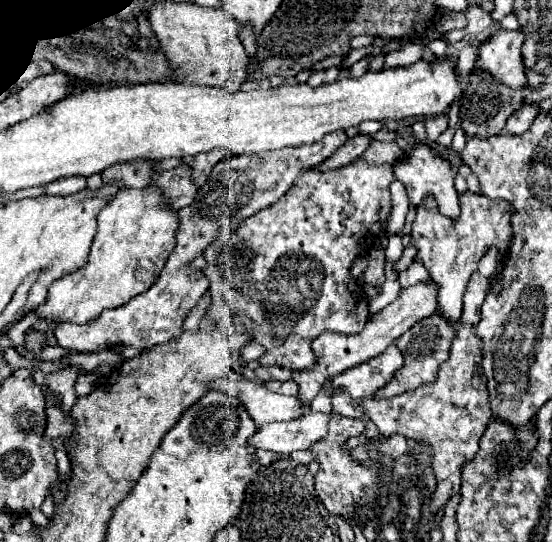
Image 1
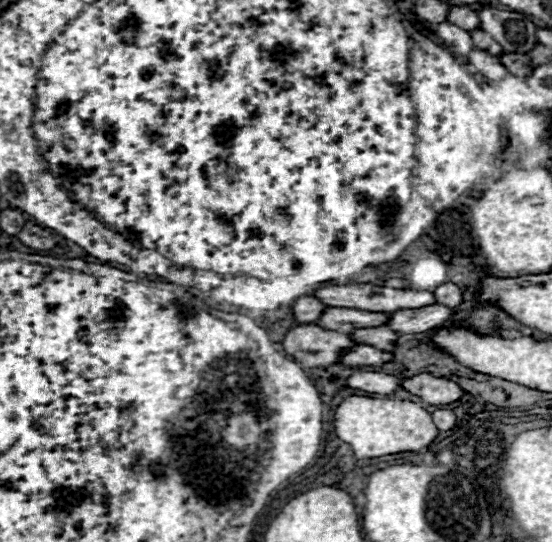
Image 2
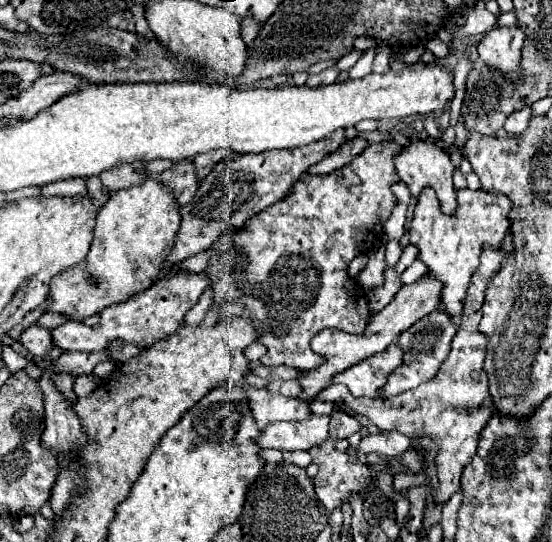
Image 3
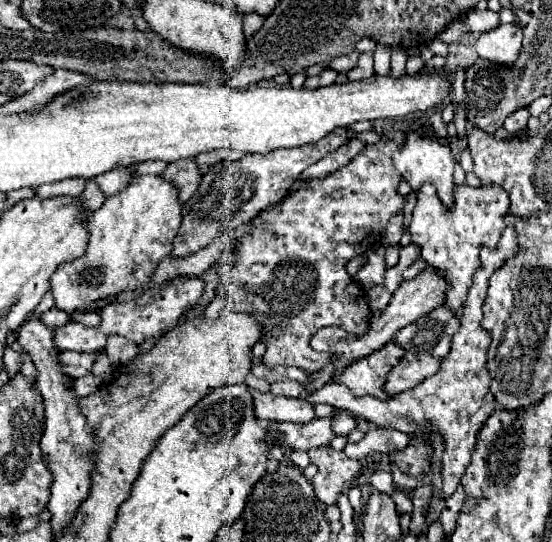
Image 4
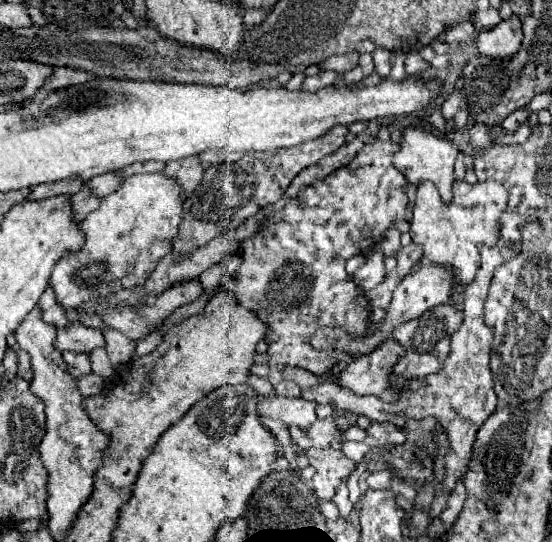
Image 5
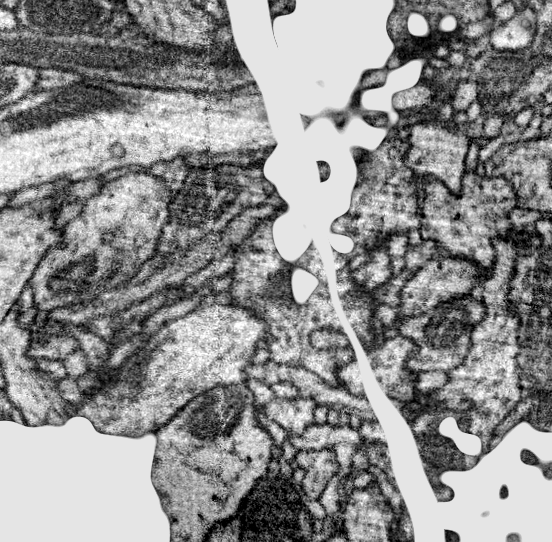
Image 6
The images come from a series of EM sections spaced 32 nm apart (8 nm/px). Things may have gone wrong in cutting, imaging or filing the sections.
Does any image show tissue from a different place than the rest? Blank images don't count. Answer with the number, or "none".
2

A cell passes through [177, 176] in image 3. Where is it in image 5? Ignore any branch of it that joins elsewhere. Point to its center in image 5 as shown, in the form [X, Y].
[189, 172]

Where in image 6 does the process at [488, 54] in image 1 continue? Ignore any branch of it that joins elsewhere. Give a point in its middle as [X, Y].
[515, 35]

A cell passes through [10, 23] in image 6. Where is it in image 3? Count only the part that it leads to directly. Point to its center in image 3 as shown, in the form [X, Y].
[5, 16]

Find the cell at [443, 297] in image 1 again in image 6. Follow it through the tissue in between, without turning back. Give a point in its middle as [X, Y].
[464, 224]

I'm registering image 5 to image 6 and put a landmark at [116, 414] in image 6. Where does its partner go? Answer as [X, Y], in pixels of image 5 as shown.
[133, 410]

